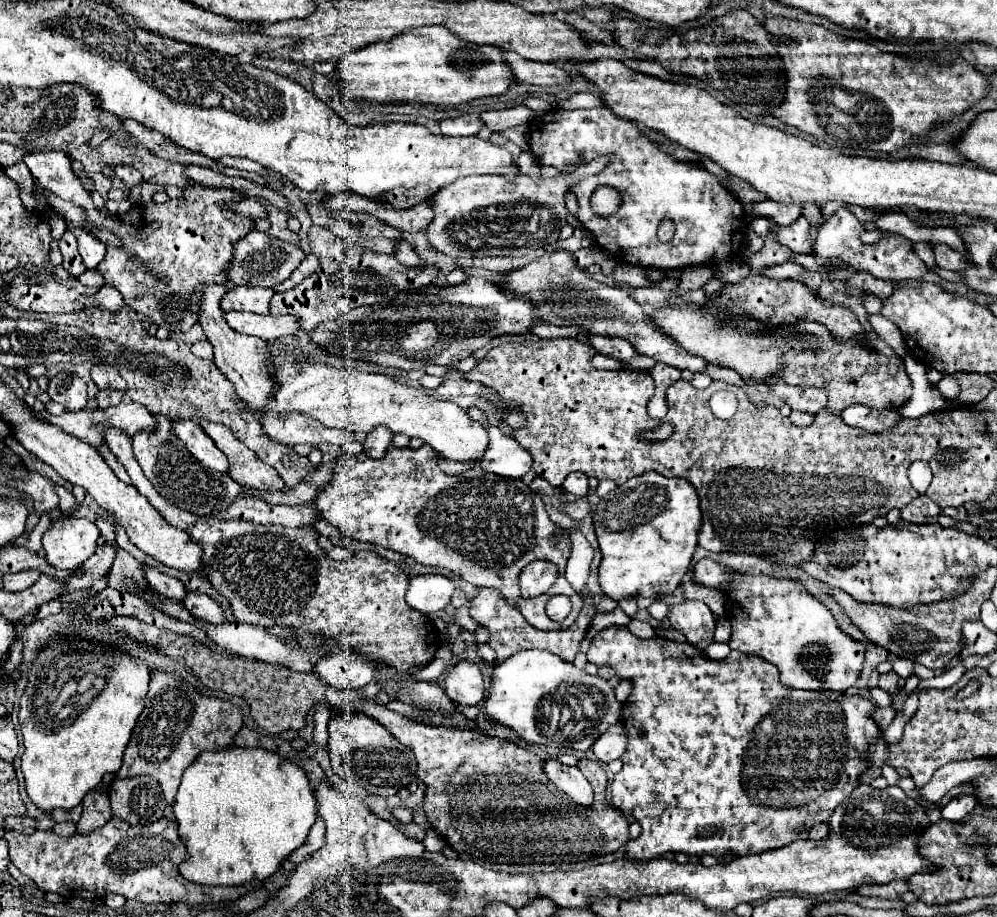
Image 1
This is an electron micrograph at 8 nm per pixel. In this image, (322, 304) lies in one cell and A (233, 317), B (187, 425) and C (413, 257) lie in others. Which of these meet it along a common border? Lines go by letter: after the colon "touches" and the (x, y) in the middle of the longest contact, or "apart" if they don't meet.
A: touches (289, 315)
B: apart
C: touches (405, 264)

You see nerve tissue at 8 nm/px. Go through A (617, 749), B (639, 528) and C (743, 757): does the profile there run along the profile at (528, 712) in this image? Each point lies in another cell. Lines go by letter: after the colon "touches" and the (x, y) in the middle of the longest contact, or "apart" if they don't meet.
A: touches (604, 731)
B: apart
C: touches (622, 712)

